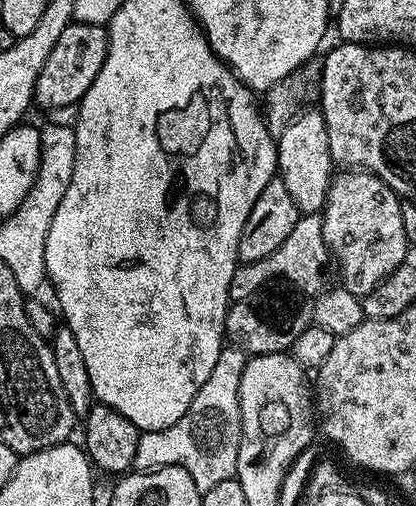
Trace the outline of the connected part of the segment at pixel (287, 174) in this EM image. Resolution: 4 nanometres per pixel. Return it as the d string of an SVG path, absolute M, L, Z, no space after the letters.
M314 112L297 117L282 130L276 138L278 147L277 177L282 179L284 188L293 202L293 206L299 215L314 216L321 211L326 203L326 189L332 176L332 159L330 157L330 145L326 135L326 121L321 113Z

